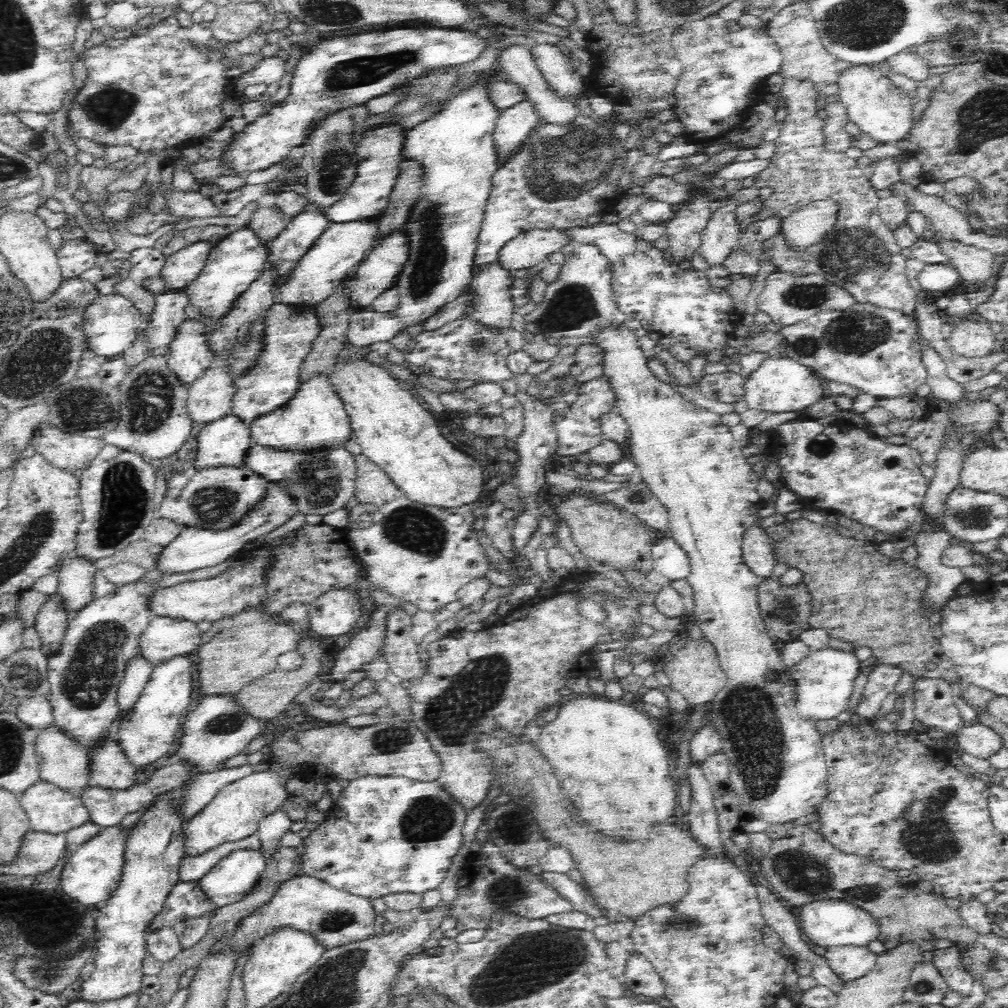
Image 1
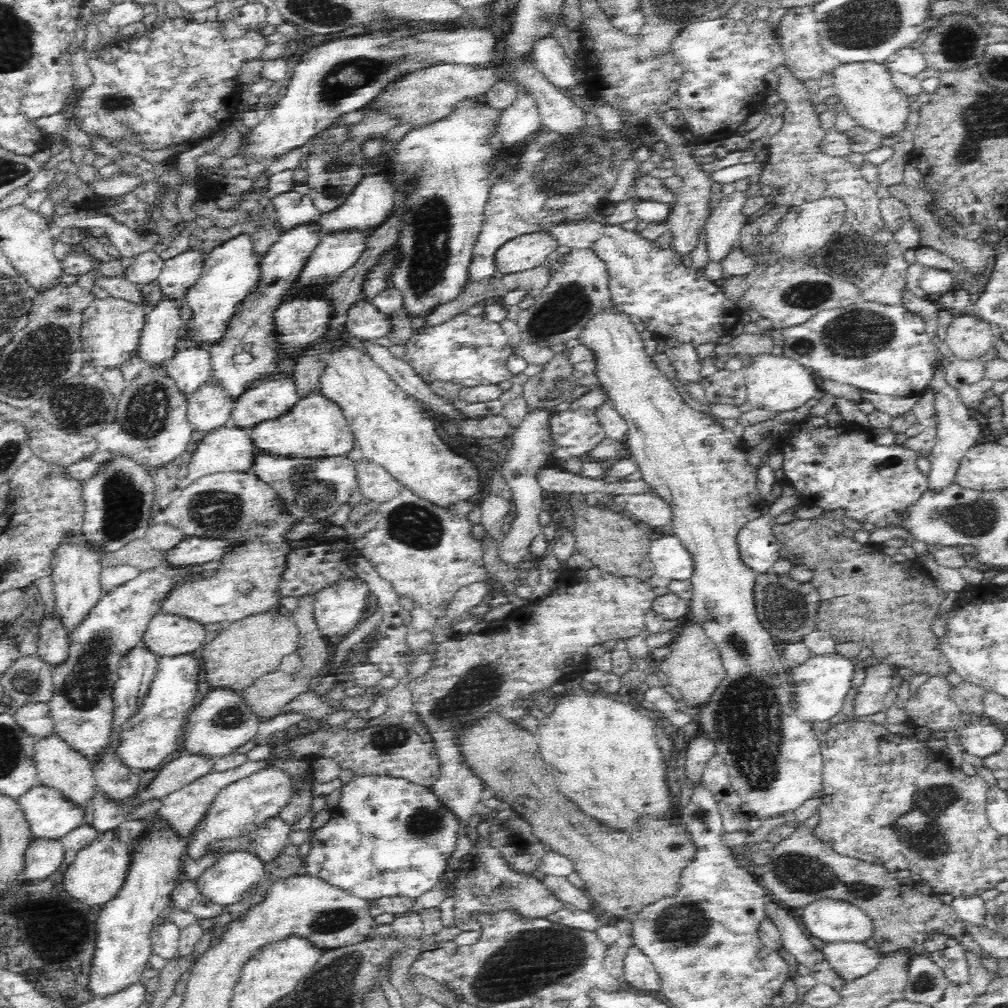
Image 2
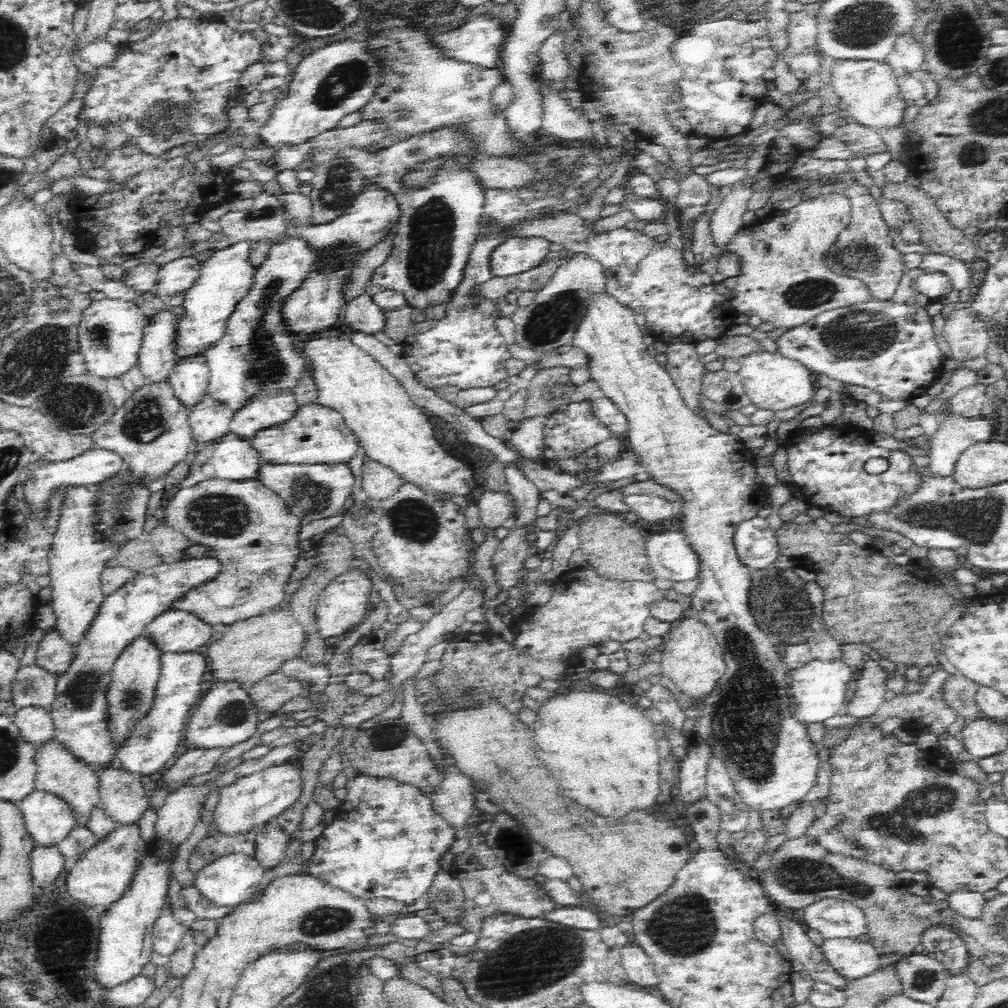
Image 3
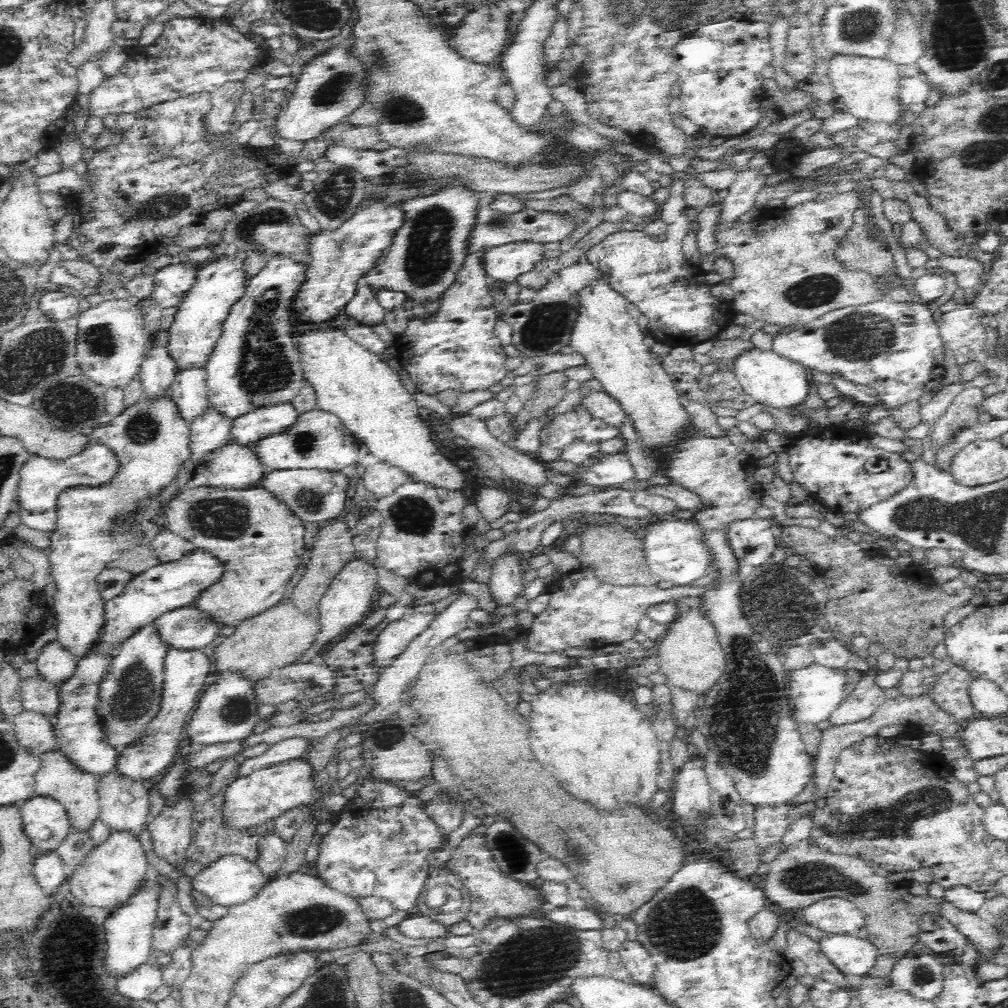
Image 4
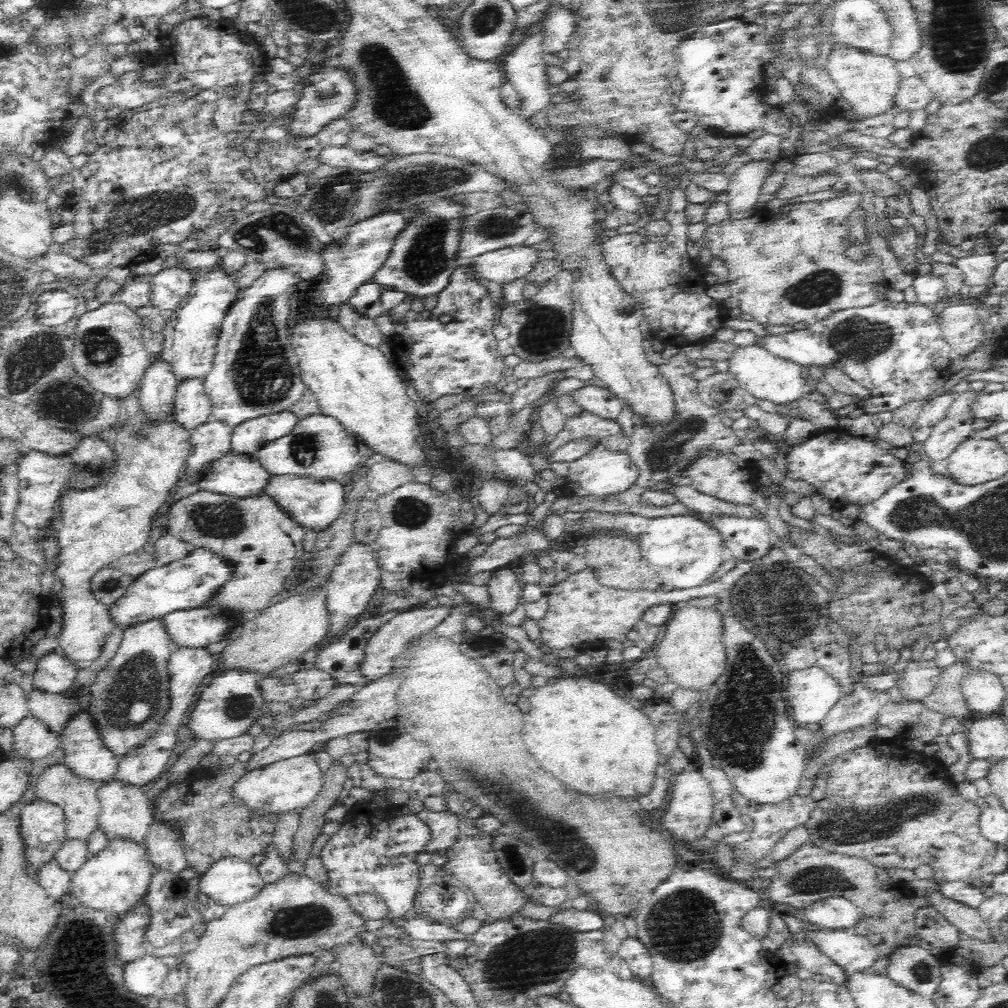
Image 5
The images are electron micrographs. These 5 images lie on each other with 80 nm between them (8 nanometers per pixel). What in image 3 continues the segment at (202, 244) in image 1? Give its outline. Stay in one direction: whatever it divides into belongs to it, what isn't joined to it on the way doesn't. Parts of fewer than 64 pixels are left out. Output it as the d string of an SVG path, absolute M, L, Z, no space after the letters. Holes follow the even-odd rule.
M182 256L162 266L157 272L153 292L166 306L180 306L186 290L198 280L201 263L194 256Z

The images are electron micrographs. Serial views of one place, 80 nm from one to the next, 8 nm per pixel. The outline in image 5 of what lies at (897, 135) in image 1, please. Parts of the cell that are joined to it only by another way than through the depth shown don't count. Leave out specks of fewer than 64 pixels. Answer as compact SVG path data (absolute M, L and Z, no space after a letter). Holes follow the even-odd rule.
M833 43L825 68L840 89L842 97L852 103L854 111L867 117L894 111L894 95L898 90L900 78L890 56L878 56L876 53L864 52L860 48Z

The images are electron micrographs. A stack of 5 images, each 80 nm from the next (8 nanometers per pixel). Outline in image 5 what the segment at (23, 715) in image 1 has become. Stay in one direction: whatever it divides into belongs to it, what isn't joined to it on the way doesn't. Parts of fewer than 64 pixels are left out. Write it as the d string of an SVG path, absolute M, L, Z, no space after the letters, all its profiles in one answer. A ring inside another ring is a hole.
M26 716L13 730L13 758L38 761L61 746L60 739L41 720Z

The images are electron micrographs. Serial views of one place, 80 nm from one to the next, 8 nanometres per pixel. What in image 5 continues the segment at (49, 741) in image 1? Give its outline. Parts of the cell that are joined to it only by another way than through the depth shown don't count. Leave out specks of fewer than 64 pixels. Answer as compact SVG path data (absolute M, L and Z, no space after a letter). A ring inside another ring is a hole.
M64 764L48 766L38 776L36 782L36 798L55 804L62 808L66 817L66 835L69 840L88 841L90 836L99 828L101 804L97 797L100 784L92 784L90 780L78 779Z

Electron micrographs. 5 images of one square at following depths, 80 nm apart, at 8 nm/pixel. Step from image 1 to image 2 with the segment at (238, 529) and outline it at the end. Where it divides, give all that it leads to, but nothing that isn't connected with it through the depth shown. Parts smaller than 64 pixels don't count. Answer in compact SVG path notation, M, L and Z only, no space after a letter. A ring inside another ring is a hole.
M184 538L174 550L165 554L165 564L191 565L202 561L221 560L229 548L227 540L208 540L207 538Z

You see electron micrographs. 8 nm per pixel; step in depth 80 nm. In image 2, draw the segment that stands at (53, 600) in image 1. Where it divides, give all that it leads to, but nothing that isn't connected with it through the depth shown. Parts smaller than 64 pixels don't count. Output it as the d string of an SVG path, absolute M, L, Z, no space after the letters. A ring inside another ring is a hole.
M54 614L42 617L38 622L39 638L37 655L51 669L68 660L69 635Z

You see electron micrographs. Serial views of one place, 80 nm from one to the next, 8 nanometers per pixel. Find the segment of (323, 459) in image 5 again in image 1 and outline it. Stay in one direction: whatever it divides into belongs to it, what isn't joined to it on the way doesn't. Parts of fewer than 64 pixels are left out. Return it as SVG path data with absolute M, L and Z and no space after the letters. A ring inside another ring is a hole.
M327 375L300 385L296 397L286 408L272 413L249 425L251 438L255 444L282 452L316 452L346 448L353 432L342 401L329 388Z

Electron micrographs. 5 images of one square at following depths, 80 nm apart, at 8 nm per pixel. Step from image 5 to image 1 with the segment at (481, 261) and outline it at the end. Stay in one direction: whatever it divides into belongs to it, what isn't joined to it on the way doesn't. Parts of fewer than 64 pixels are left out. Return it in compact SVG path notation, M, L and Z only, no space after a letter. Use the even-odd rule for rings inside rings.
M536 228L504 243L499 250L497 263L511 274L518 270L532 269L544 258L558 253L566 244L569 244L569 240L562 229Z

